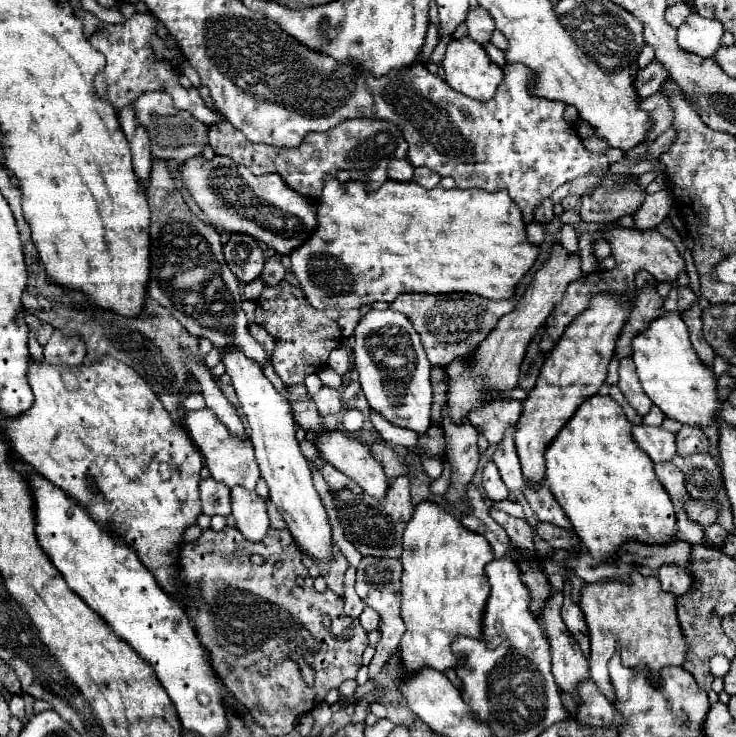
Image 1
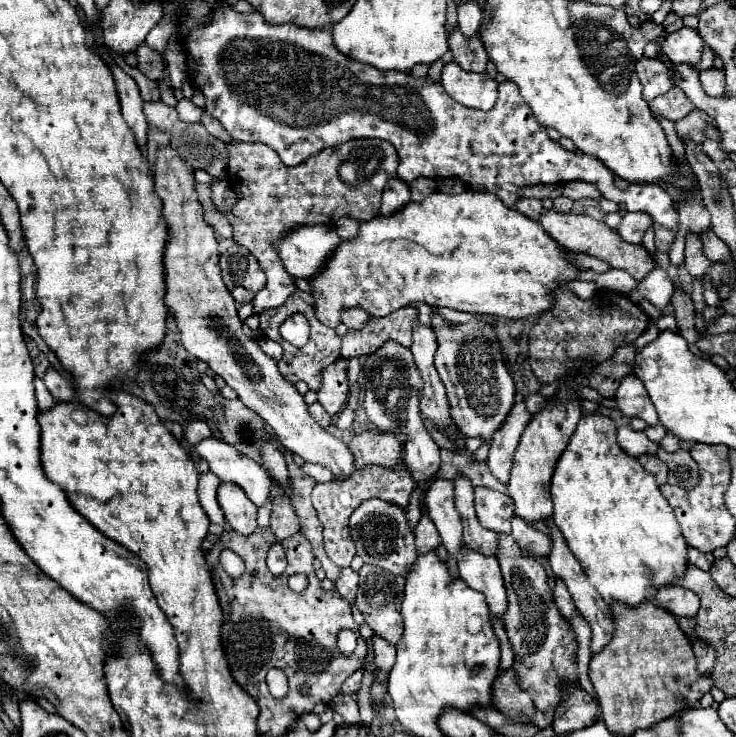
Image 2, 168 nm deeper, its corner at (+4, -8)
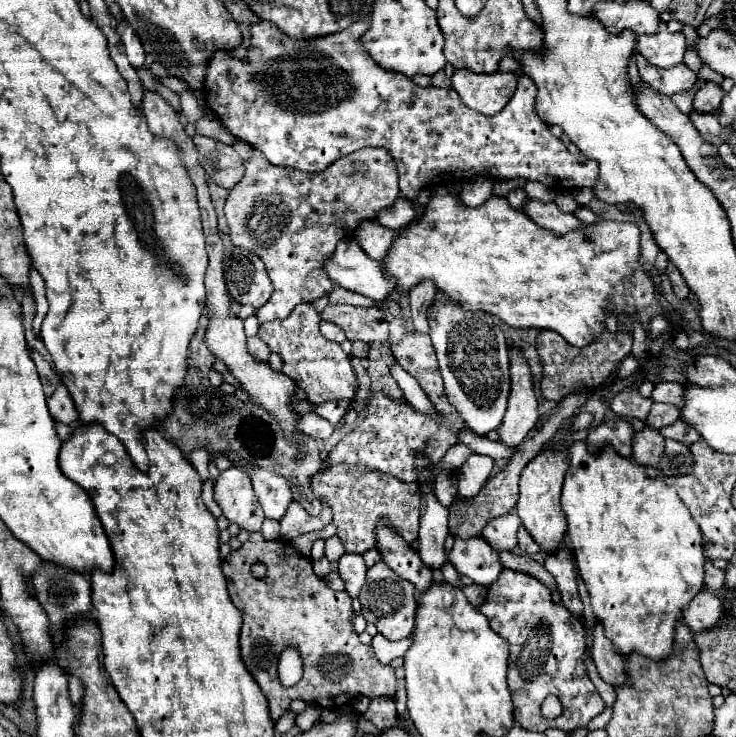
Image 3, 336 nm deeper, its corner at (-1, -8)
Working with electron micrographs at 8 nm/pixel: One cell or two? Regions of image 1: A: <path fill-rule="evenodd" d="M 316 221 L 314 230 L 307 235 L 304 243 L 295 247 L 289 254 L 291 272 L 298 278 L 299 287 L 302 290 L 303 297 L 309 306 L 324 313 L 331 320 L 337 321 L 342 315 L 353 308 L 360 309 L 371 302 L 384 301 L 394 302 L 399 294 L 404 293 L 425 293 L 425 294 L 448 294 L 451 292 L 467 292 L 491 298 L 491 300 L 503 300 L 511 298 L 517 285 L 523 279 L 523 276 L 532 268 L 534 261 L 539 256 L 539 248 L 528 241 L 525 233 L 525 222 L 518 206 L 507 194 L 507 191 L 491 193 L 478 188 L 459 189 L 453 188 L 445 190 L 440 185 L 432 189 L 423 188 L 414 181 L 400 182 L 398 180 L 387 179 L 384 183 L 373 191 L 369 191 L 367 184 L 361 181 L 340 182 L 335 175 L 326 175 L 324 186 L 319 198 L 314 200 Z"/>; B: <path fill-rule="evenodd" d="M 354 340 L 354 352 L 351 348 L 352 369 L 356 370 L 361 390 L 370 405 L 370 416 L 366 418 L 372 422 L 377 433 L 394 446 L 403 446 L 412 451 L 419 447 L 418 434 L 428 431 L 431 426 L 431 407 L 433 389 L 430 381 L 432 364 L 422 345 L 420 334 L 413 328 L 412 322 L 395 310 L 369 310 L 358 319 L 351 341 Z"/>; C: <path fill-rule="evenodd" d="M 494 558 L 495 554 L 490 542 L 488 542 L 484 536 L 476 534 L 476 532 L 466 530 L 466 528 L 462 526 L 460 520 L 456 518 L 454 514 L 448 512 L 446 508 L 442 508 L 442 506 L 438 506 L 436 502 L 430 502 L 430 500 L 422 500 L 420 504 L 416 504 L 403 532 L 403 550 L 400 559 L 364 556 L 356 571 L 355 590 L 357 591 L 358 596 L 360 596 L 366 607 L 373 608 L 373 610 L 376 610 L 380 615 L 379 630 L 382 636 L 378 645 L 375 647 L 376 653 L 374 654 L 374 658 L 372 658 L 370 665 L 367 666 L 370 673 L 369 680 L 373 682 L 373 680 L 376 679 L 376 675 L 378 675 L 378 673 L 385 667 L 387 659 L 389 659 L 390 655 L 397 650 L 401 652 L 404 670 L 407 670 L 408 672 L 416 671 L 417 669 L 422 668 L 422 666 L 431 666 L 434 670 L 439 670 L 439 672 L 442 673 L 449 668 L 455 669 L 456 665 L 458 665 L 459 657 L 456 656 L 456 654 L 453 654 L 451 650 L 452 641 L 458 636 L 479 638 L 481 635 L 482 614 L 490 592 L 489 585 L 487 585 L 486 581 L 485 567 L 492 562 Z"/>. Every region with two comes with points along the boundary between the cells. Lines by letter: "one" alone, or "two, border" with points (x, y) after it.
A: one
B: two, border (371, 410), (375, 409), (391, 423), (408, 427), (418, 433)
C: two, border (399, 559), (402, 567), (400, 576), (400, 616), (405, 630), (401, 635), (398, 649)

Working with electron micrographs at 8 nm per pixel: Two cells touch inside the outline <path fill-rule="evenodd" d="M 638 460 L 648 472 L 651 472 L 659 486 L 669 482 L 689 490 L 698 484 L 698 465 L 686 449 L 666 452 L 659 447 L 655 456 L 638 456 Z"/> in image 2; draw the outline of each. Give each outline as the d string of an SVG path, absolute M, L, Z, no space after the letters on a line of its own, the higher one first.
M659 447L657 458L668 466L667 482L681 486L686 490L694 489L699 481L698 465L686 449L666 452Z
M643 455L638 456L638 460L648 472L651 472L659 486L667 484L668 466L660 458L656 455Z

